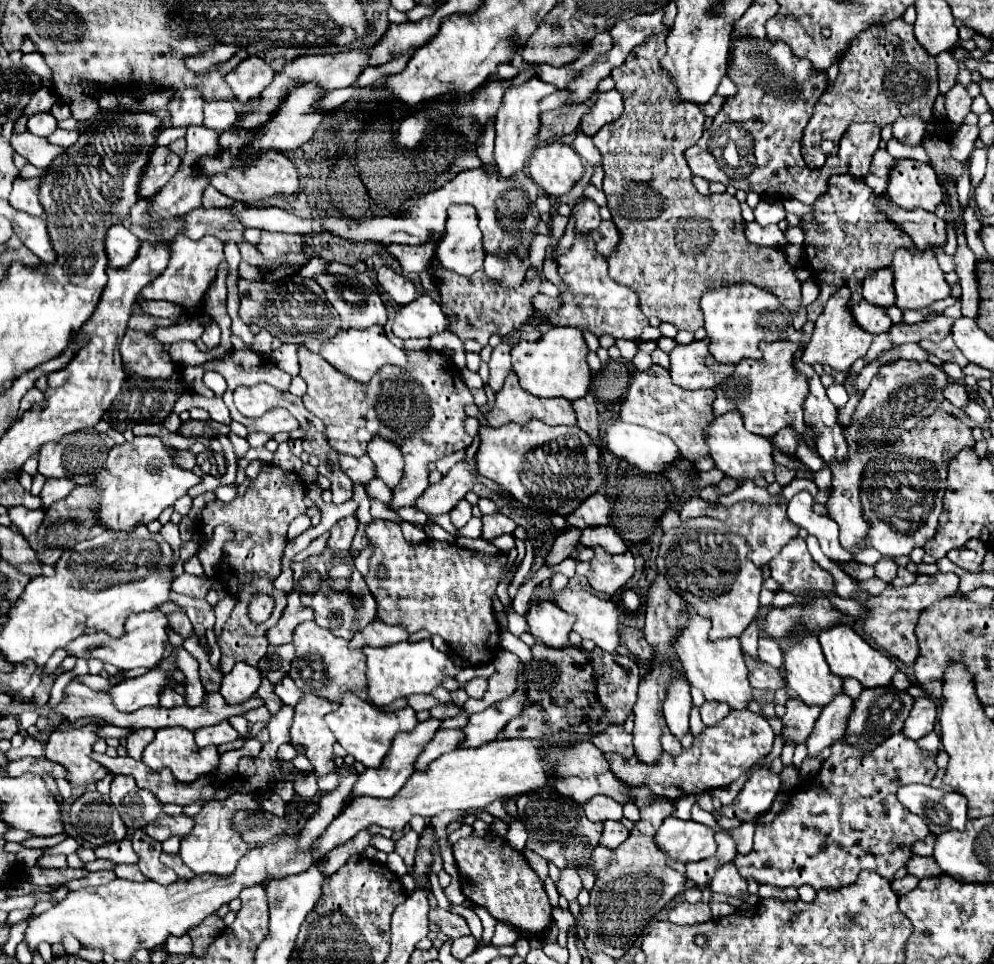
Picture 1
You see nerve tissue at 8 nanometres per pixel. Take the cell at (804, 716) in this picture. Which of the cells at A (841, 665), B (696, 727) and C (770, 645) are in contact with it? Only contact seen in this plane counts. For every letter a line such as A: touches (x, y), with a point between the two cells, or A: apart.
A: apart
B: apart
C: apart

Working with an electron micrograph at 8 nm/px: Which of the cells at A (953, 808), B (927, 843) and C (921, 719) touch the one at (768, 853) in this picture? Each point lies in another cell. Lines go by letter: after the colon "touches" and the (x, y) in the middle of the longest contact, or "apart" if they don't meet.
A: touches (908, 808)
B: touches (917, 841)
C: touches (908, 737)

